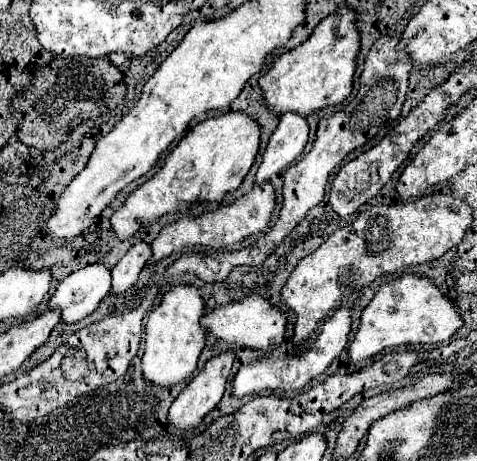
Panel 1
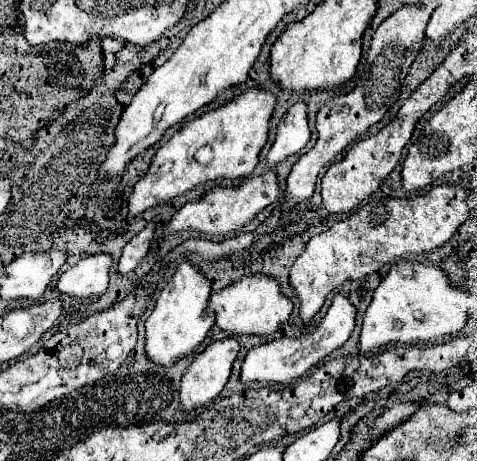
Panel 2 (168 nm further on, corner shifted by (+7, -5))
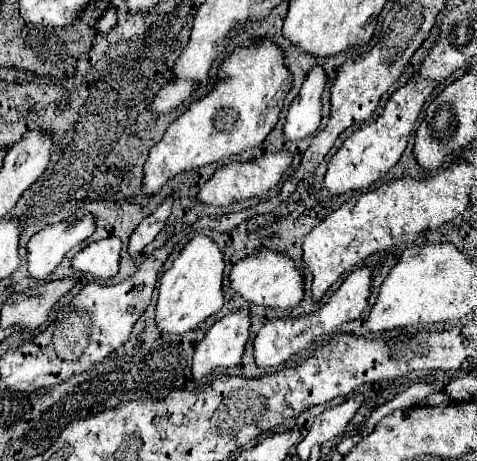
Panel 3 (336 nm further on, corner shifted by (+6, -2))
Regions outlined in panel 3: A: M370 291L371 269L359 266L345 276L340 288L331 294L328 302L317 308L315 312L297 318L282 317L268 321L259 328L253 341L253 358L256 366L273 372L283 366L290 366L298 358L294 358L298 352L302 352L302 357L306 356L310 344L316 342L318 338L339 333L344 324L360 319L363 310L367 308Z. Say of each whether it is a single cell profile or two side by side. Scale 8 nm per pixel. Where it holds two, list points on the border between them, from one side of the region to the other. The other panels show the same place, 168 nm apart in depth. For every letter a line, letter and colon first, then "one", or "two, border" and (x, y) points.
A: one

